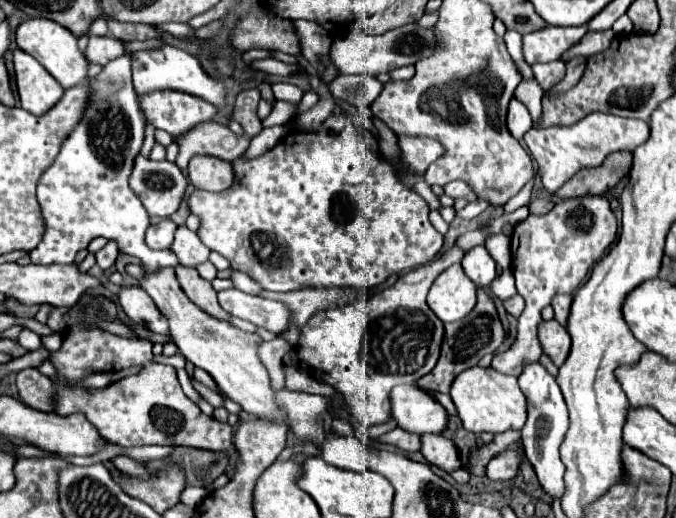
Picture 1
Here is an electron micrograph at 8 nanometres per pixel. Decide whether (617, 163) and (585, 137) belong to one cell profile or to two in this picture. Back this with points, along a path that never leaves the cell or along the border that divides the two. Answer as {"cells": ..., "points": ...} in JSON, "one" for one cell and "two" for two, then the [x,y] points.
{"cells":"two","points":[[572,178],[575,175],[577,175],[579,171],[593,167],[600,167],[601,163],[604,163],[604,160],[614,152],[633,152]]}

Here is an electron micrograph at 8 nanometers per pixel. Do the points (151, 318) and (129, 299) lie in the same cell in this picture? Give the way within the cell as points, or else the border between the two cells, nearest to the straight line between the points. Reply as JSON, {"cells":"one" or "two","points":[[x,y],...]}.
{"cells":"one","points":[[140,310]]}

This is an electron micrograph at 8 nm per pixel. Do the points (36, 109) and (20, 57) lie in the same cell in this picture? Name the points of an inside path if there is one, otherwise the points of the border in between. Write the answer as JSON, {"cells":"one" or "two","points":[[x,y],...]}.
{"cells":"one","points":[[29,84],[32,71]]}

